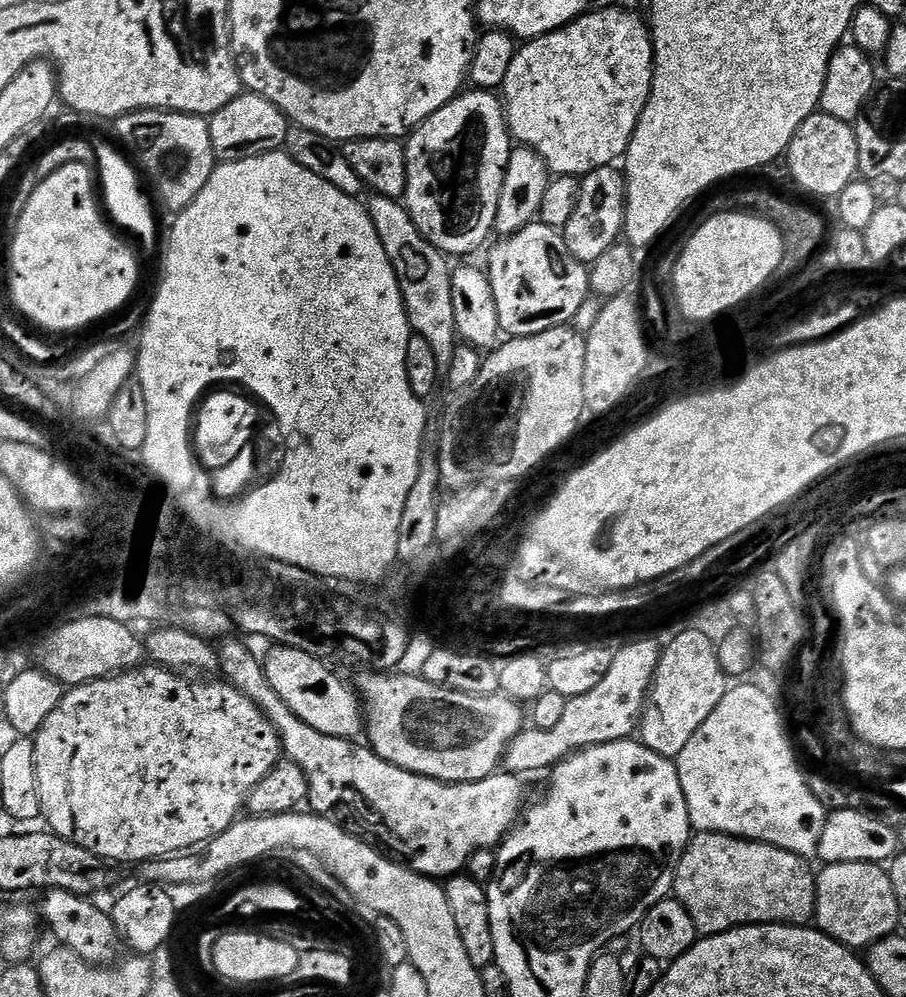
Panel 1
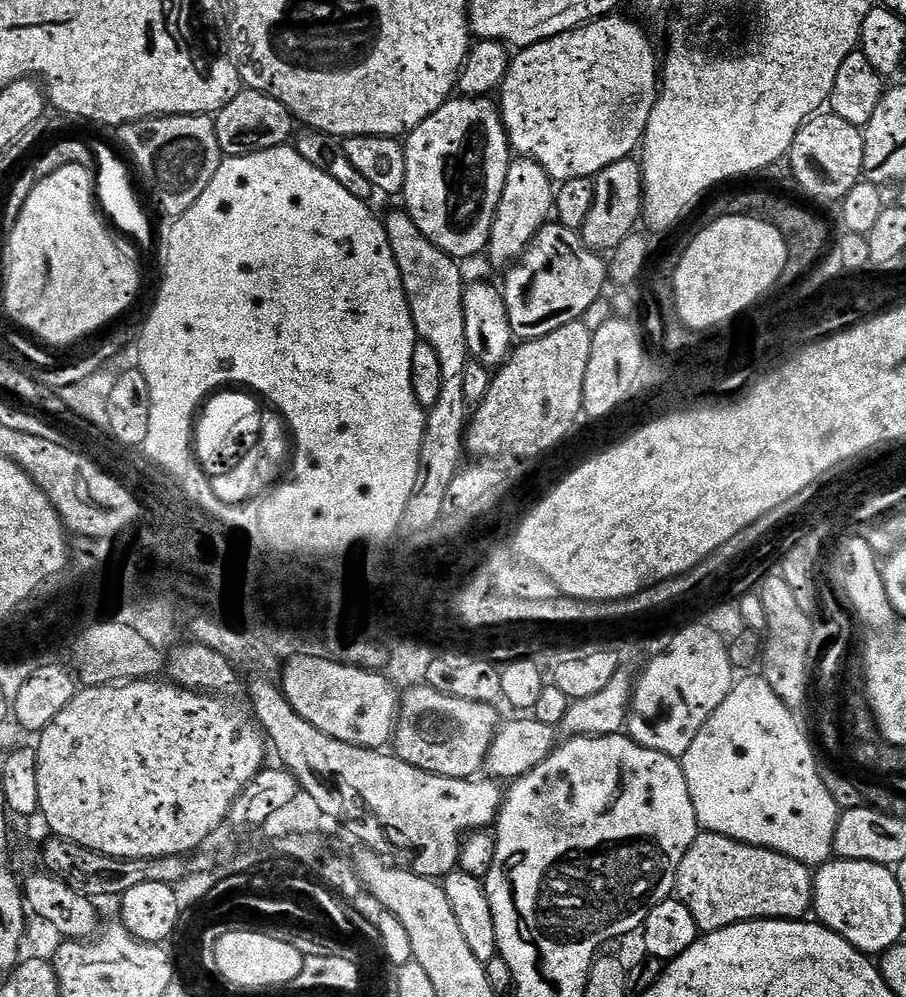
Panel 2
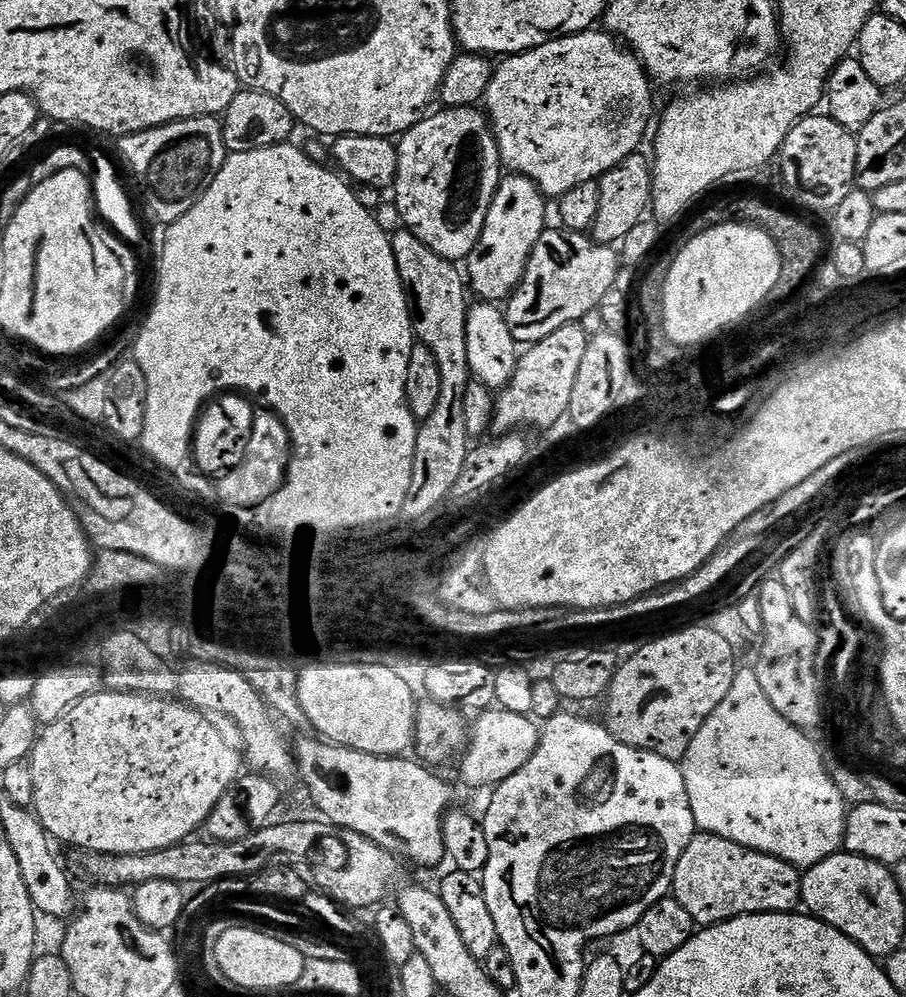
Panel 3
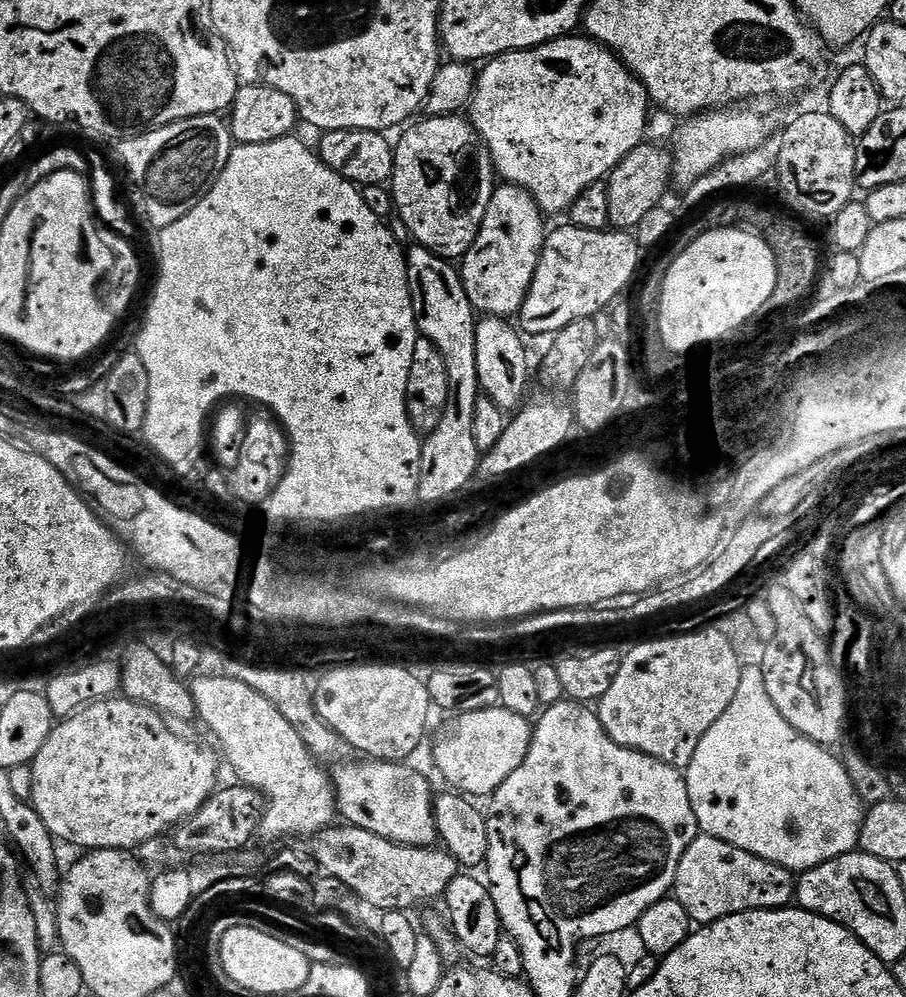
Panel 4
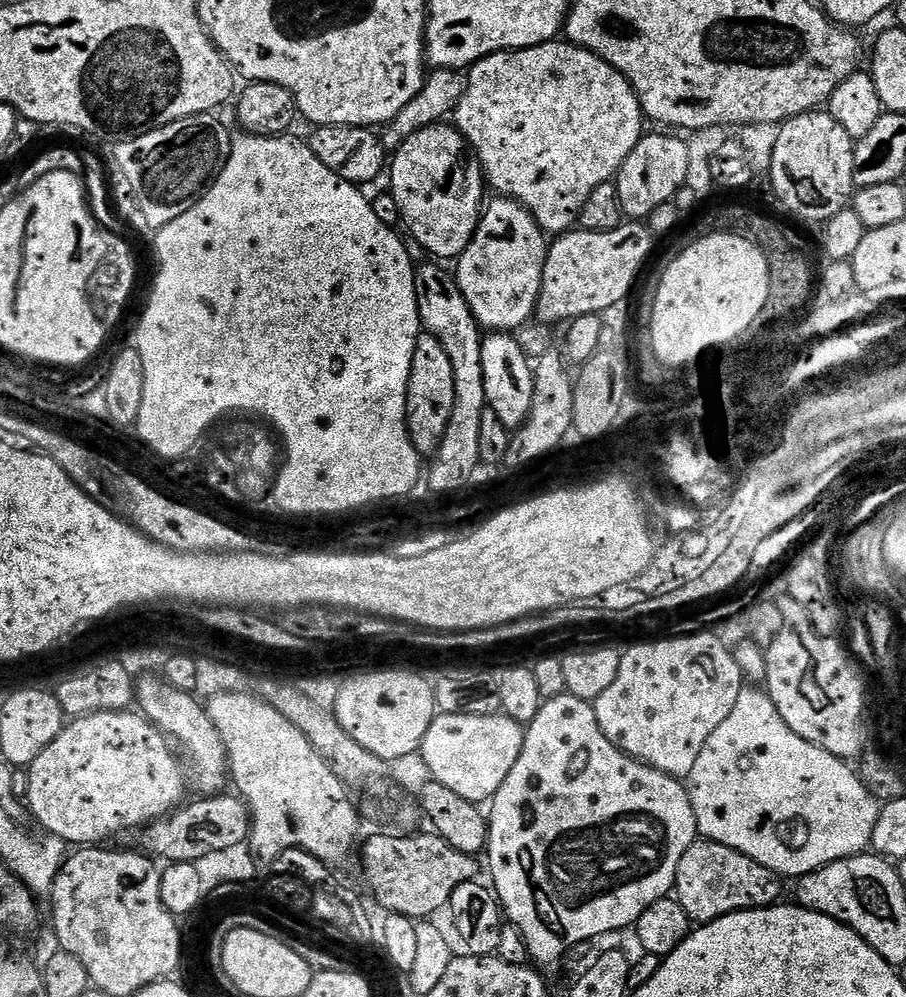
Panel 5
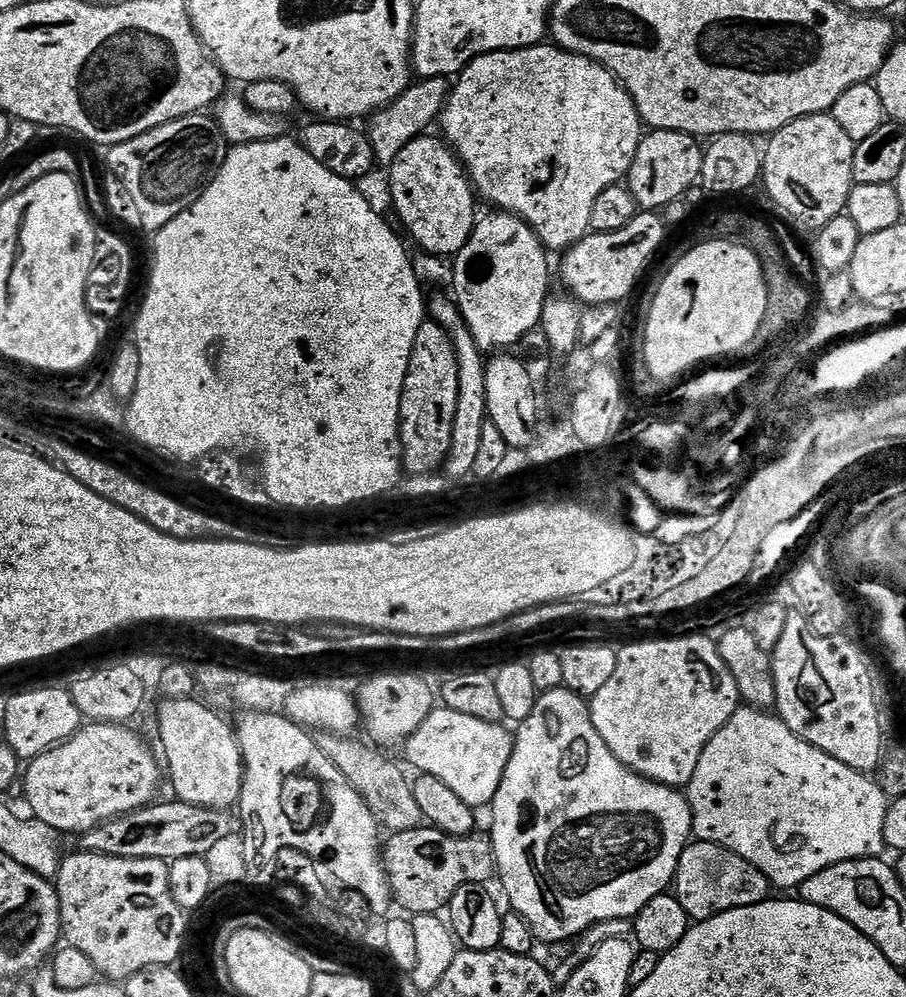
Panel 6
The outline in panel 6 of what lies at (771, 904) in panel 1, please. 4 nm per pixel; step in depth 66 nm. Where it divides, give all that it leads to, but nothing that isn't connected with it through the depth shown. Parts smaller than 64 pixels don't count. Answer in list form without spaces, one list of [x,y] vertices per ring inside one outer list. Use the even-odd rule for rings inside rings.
[[[696,840],[689,843],[682,858],[678,858],[674,895],[678,902],[682,902],[682,910],[686,910],[689,921],[699,922],[714,918],[726,910],[761,904],[769,899],[770,885],[766,874],[746,862],[746,858],[734,854],[721,844]]]

